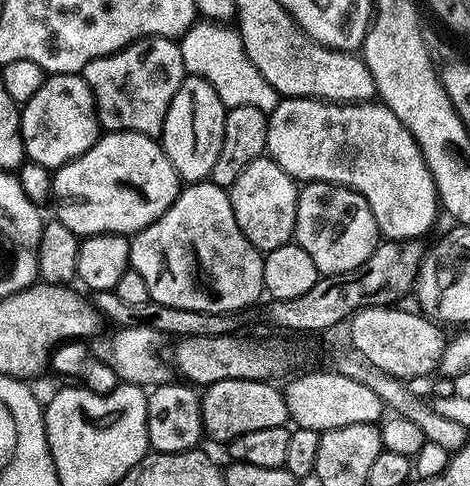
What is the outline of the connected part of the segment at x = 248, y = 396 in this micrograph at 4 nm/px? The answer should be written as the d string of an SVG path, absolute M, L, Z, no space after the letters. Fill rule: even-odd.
M223 379L203 388L200 412L204 422L204 435L227 445L242 433L254 433L254 429L274 429L289 422L284 392L279 386L271 387L259 379Z

